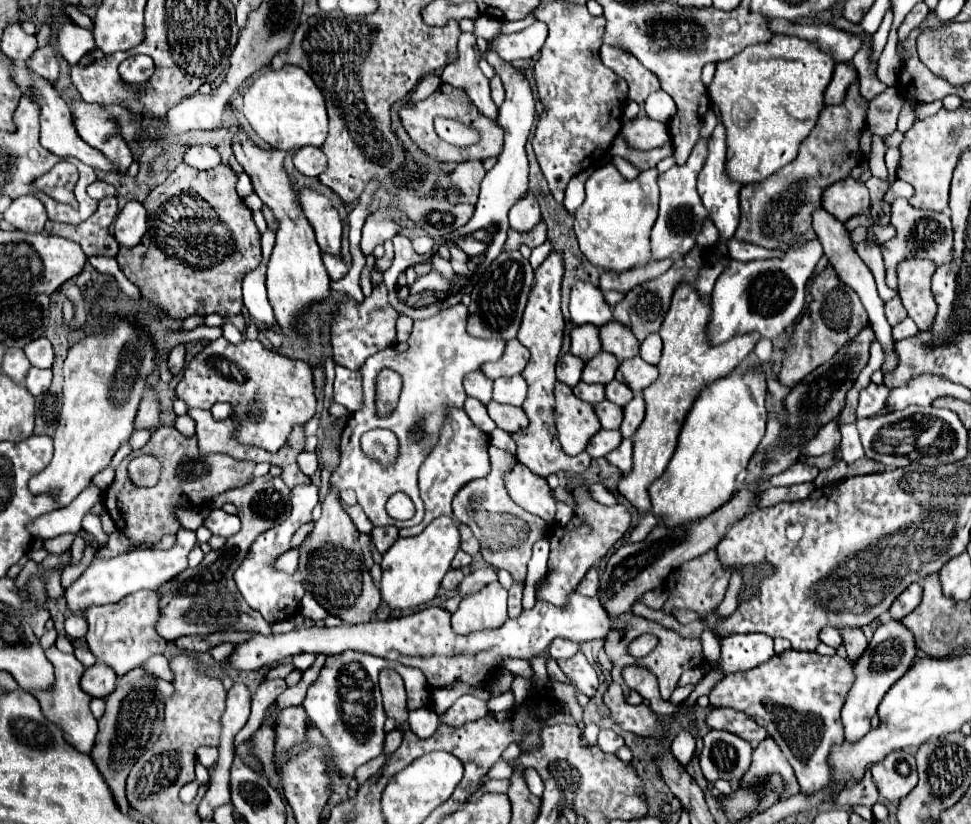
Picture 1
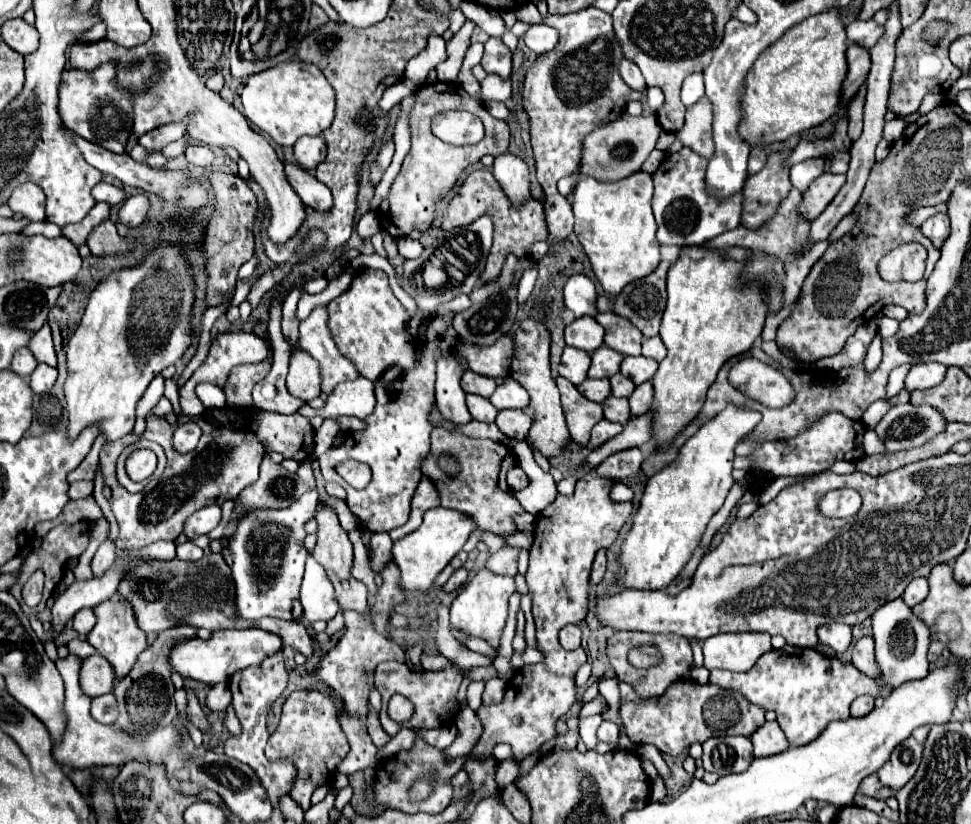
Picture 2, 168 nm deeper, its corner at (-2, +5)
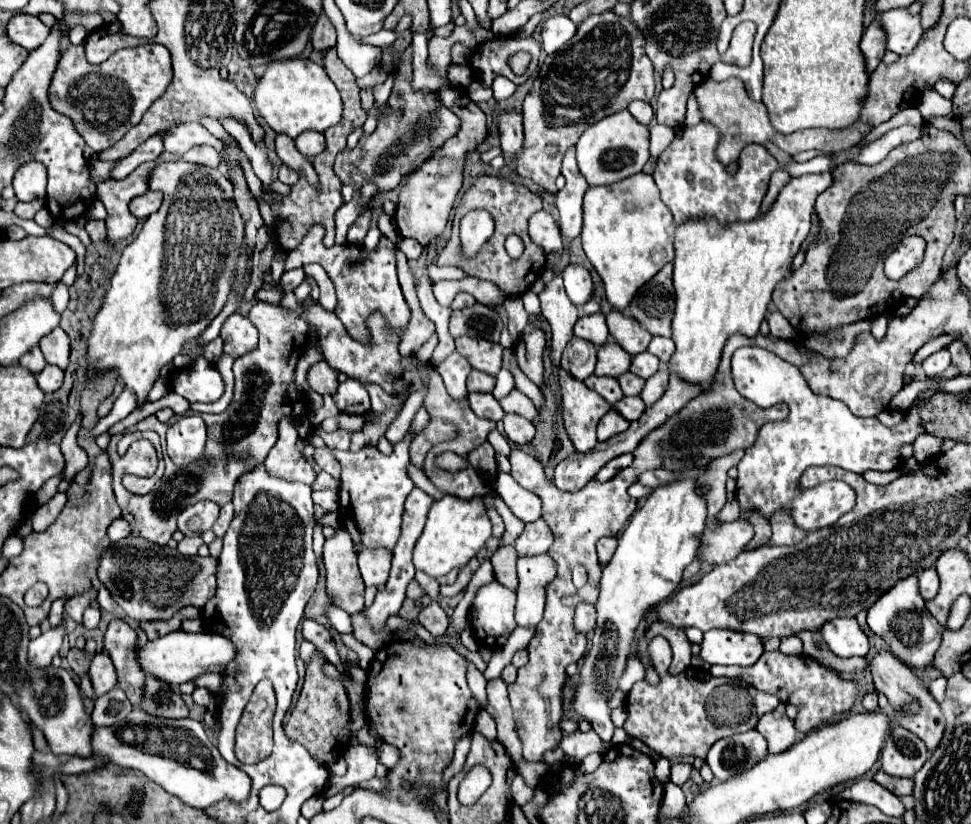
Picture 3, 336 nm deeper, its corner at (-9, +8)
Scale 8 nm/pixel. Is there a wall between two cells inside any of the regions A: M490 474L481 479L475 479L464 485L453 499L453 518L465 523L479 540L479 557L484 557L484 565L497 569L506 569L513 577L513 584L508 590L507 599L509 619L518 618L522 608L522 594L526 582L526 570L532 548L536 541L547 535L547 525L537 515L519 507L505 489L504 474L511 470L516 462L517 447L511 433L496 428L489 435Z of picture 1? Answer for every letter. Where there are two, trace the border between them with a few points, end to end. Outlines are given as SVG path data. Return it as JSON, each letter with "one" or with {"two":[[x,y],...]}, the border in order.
{"A":{"two":[[490,444],[506,450],[515,459]]}}

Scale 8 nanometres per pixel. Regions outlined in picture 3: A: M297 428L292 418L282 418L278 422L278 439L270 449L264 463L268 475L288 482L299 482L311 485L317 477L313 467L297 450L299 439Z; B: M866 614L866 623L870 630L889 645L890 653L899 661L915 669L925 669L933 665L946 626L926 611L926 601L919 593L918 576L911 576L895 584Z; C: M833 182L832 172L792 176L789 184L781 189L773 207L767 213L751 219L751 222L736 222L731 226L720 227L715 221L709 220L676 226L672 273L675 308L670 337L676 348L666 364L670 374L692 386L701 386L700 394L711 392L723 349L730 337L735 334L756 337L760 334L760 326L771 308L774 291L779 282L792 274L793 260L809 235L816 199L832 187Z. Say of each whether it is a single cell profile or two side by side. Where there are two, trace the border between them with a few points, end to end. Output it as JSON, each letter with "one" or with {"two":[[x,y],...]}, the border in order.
{"A":"one","B":"one","C":"one"}

